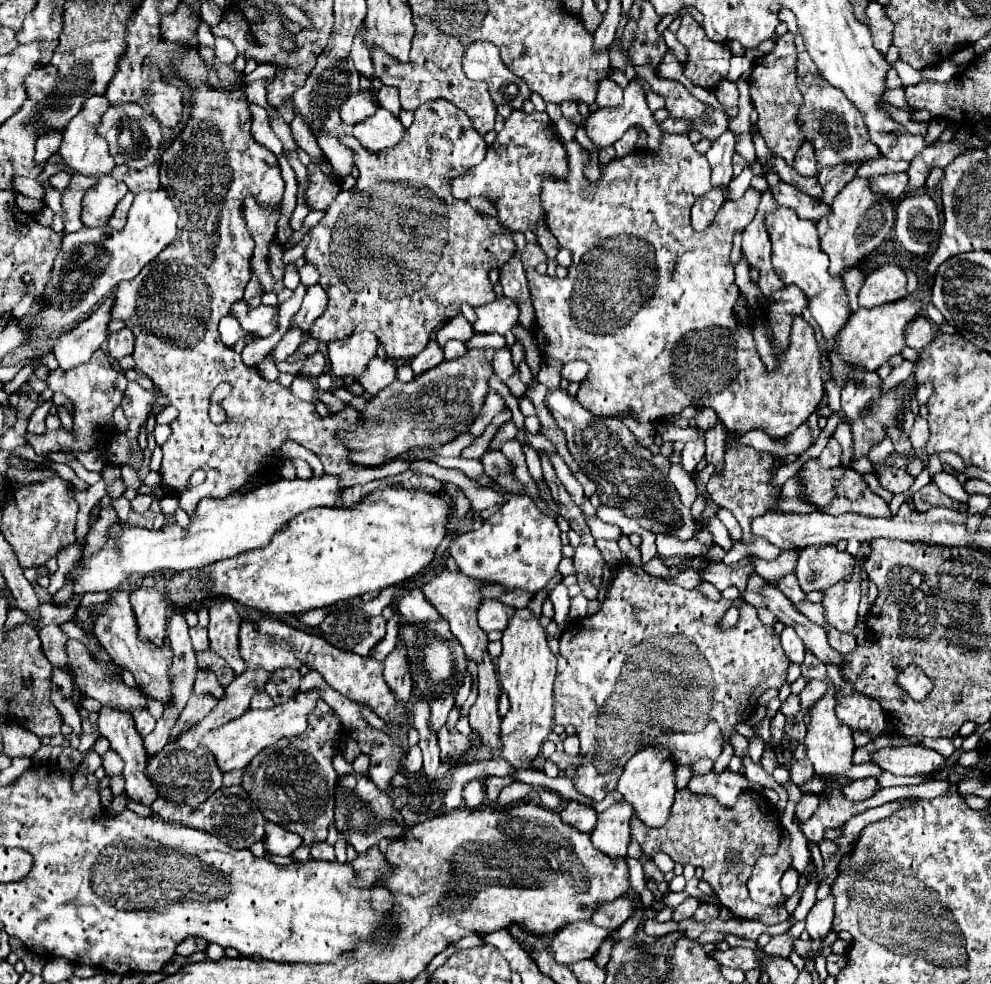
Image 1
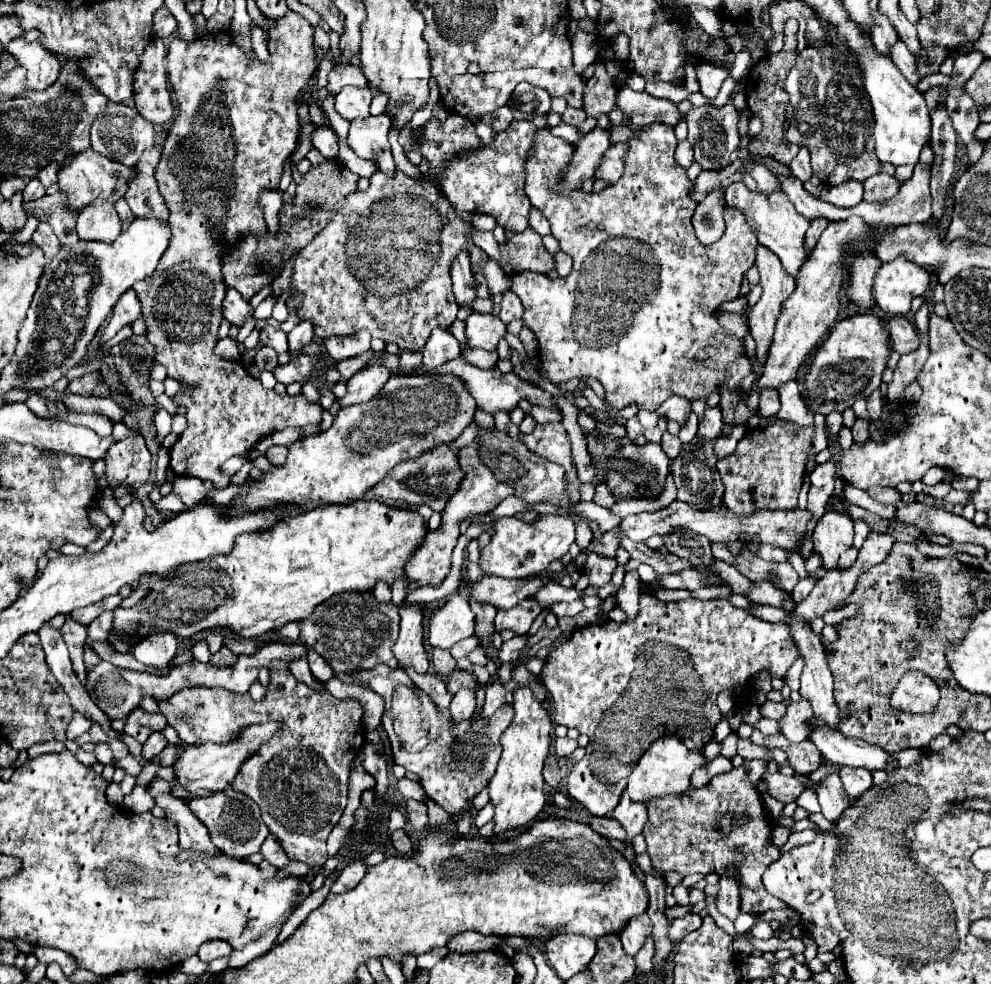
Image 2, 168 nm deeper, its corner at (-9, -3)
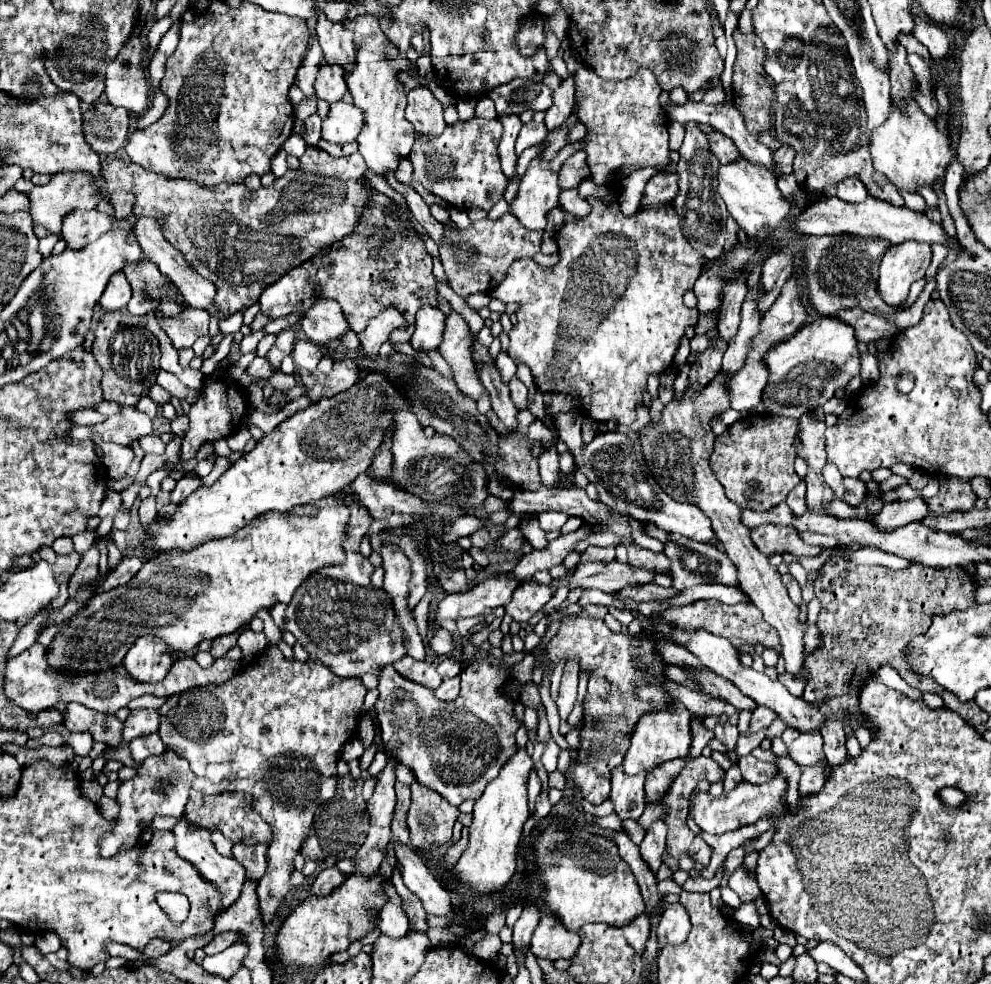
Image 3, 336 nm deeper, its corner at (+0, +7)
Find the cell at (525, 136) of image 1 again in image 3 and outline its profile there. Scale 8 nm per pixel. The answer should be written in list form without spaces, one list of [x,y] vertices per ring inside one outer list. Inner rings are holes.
[[[471,118],[467,122],[459,120],[455,126],[447,126],[441,136],[419,136],[409,154],[415,180],[419,180],[431,194],[443,198],[449,206],[459,210],[483,208],[491,210],[509,184],[509,178],[501,172],[501,162],[497,158],[497,144],[503,136],[503,124],[499,118]]]

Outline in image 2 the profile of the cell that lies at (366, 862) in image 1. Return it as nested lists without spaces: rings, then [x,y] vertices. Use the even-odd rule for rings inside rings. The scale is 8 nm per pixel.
[[[362,860],[350,862],[350,864],[340,872],[340,876],[334,880],[334,884],[332,884],[330,890],[332,890],[334,894],[342,894],[342,892],[348,892],[348,890],[356,888],[358,882],[364,878],[366,870],[368,870],[368,868],[364,866]]]

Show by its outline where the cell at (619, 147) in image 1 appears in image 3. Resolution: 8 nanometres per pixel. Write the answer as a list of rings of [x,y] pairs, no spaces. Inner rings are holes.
[[[583,150],[575,152],[561,168],[561,190],[563,188],[577,188],[583,178],[587,178],[589,164],[587,164],[587,154]]]

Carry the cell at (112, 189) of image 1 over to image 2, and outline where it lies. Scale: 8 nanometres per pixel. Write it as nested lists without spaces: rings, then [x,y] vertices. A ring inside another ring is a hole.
[[[96,200],[94,204],[80,210],[76,218],[76,232],[80,240],[96,242],[114,242],[122,232],[120,218],[110,202]]]

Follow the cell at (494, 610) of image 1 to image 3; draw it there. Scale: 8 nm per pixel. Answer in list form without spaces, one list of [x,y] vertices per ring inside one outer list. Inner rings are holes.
[[[525,582],[525,584],[519,584],[513,592],[513,598],[511,602],[505,606],[507,614],[513,616],[513,620],[525,624],[529,622],[531,616],[535,616],[547,602],[549,598],[555,594],[553,588],[545,586],[545,584],[539,584],[539,582]]]

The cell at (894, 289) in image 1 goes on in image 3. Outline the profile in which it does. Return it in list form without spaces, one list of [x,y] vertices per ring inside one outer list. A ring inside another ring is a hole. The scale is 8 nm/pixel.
[[[897,244],[891,246],[881,260],[877,292],[889,306],[899,306],[909,294],[909,286],[925,276],[931,262],[927,244]]]

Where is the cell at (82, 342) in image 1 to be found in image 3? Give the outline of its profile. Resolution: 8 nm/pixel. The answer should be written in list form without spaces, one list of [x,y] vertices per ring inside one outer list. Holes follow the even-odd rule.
[[[117,272],[113,280],[109,280],[109,288],[105,288],[105,296],[101,296],[101,308],[105,312],[115,312],[127,306],[131,298],[131,284],[127,282],[123,272]]]

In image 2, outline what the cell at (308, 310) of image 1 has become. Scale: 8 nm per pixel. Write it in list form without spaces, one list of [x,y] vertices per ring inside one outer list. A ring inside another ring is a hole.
[[[300,322],[292,332],[288,332],[288,354],[292,358],[300,356],[300,352],[304,350],[304,346],[308,346],[314,338],[312,332],[312,324],[310,322]]]

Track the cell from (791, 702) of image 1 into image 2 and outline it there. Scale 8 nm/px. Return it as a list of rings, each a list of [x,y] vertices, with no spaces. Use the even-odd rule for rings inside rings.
[[[766,700],[764,704],[760,704],[758,706],[758,710],[760,710],[760,714],[764,716],[764,718],[772,718],[772,720],[780,720],[782,716],[784,716],[784,712],[786,712],[786,704],[778,704],[778,702],[770,702],[770,700]]]

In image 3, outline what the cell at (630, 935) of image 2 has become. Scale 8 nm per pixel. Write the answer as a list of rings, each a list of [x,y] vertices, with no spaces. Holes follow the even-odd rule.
[[[639,914],[635,920],[631,920],[627,926],[623,926],[623,934],[627,938],[627,942],[641,952],[641,948],[645,948],[645,940],[649,936],[649,918],[645,918],[645,914]]]

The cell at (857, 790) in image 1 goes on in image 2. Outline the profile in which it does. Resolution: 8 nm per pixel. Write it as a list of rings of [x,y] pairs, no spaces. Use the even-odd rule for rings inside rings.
[[[842,766],[840,768],[840,778],[842,778],[842,784],[848,790],[848,796],[852,800],[860,798],[868,788],[872,788],[872,776],[870,776],[868,770],[858,770],[858,768]]]

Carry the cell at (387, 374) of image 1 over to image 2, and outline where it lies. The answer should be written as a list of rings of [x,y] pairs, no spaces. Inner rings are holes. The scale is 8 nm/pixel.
[[[370,366],[360,372],[356,372],[350,380],[346,380],[346,396],[336,398],[340,406],[352,406],[360,402],[368,402],[378,394],[378,390],[386,384],[390,378],[390,372],[380,366]]]

